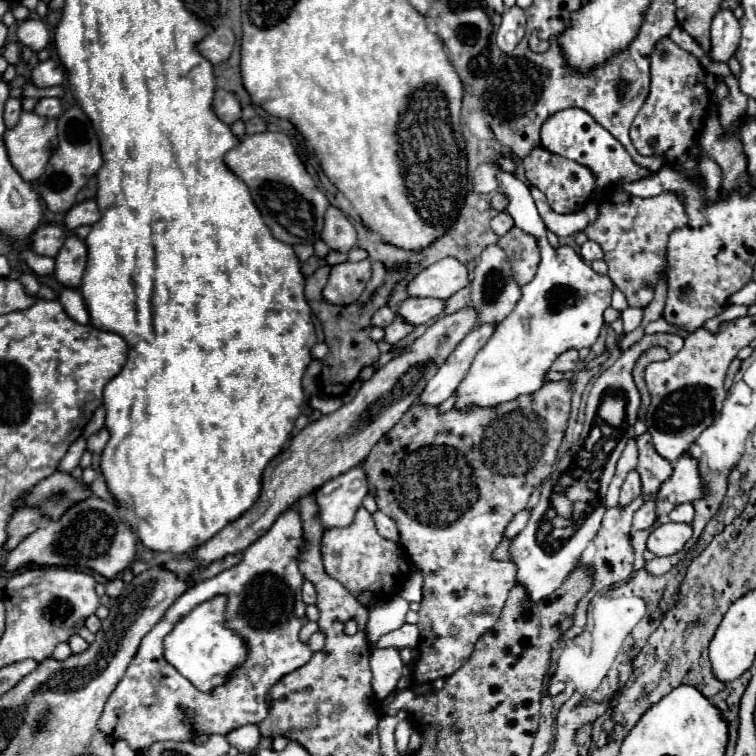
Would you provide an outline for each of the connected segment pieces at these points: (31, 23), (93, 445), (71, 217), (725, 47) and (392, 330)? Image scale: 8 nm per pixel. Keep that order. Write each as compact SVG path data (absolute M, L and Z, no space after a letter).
M27 19L19 25L19 31L17 31L17 37L19 41L33 49L33 51L41 51L47 43L49 43L49 33L45 29L45 23L41 19Z
M103 427L103 429L99 429L97 433L93 433L93 435L87 439L87 449L93 451L93 453L101 453L101 451L105 449L107 441L109 441L109 431Z
M93 199L89 201L83 201L79 205L73 205L69 211L67 211L67 217L65 217L65 225L67 229L77 229L81 225L93 225L97 223L97 219L101 217L99 209L97 209L97 203Z
M721 9L713 19L713 35L711 35L711 53L713 61L727 61L741 39L741 25L731 13L731 9Z
M397 315L397 317L395 317L395 321L385 329L385 341L387 341L387 343L391 343L391 345L395 345L397 341L405 339L413 329L415 329L415 325L413 325L413 323L407 323L401 315Z

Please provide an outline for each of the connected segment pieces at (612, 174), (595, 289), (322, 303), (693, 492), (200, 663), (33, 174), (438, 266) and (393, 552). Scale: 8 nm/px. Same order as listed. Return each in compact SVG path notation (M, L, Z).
M577 107L559 111L543 123L543 127L541 127L541 145L547 151L557 153L565 159L577 161L581 165L589 165L589 169L597 177L597 193L607 189L613 183L633 183L633 181L647 179L647 177L653 175L651 169L637 165L631 159L631 155L627 153L627 149L607 129L603 129L587 111L581 111Z
M499 171L497 179L497 191L509 199L505 211L513 217L515 227L537 239L541 263L533 281L521 287L521 299L515 309L497 325L495 333L475 355L469 373L457 387L455 407L459 409L467 405L495 407L513 401L519 395L535 393L545 383L545 373L563 351L593 347L605 323L603 313L611 305L615 289L609 275L595 273L571 247L551 247L547 241L547 227L537 213L529 187L521 179L505 171Z
M375 261L373 263L373 277L371 281L367 283L365 291L361 293L361 297L347 305L347 307L339 307L339 305L331 305L329 301L325 301L323 297L323 287L329 279L329 271L331 267L329 265L323 265L323 267L317 267L317 271L313 275L307 277L307 283L305 283L305 297L307 297L307 303L311 305L313 313L317 315L317 319L323 323L323 331L325 331L325 343L329 345L329 353L325 355L322 363L325 363L322 367L321 381L323 384L323 391L328 396L341 396L345 393L346 389L352 385L358 376L359 371L365 367L365 365L371 365L379 359L381 351L377 347L377 343L369 337L369 331L371 331L371 317L377 309L385 307L391 299L391 293L393 293L393 287L403 281L407 277L407 271L413 269L415 265L413 263L405 263L401 265L401 269L387 269L383 263Z
M683 453L673 463L673 475L661 485L655 503L659 513L669 513L681 503L693 503L705 497L705 485L699 473L699 461L689 453Z
M219 595L201 603L165 637L165 659L201 691L209 691L215 685L225 683L227 675L245 661L243 639L223 627L225 601L227 599Z
M23 111L17 125L7 129L3 139L17 173L27 183L33 183L43 175L47 159L57 147L57 123L55 119Z
M447 257L427 269L423 269L409 285L411 297L437 297L449 299L453 293L469 285L467 263Z
M365 507L357 509L355 521L349 527L329 529L323 533L321 555L327 575L337 579L351 595L371 591L377 599L389 599L399 591L399 587L411 573L407 555L403 555L397 543L379 537L375 521Z

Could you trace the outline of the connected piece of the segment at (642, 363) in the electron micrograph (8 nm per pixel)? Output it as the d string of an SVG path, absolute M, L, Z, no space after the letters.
M651 347L649 351L645 351L645 355L641 355L641 359L635 363L635 369L633 369L633 379L635 379L635 385L639 389L639 395L641 399L649 399L649 391L645 387L645 379L643 379L643 371L649 363L653 361L667 361L669 359L669 351L663 349L663 347Z

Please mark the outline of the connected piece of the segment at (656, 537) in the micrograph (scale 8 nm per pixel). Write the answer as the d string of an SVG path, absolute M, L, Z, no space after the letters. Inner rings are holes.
M663 523L647 539L647 549L655 555L673 555L691 539L693 529L687 523Z

